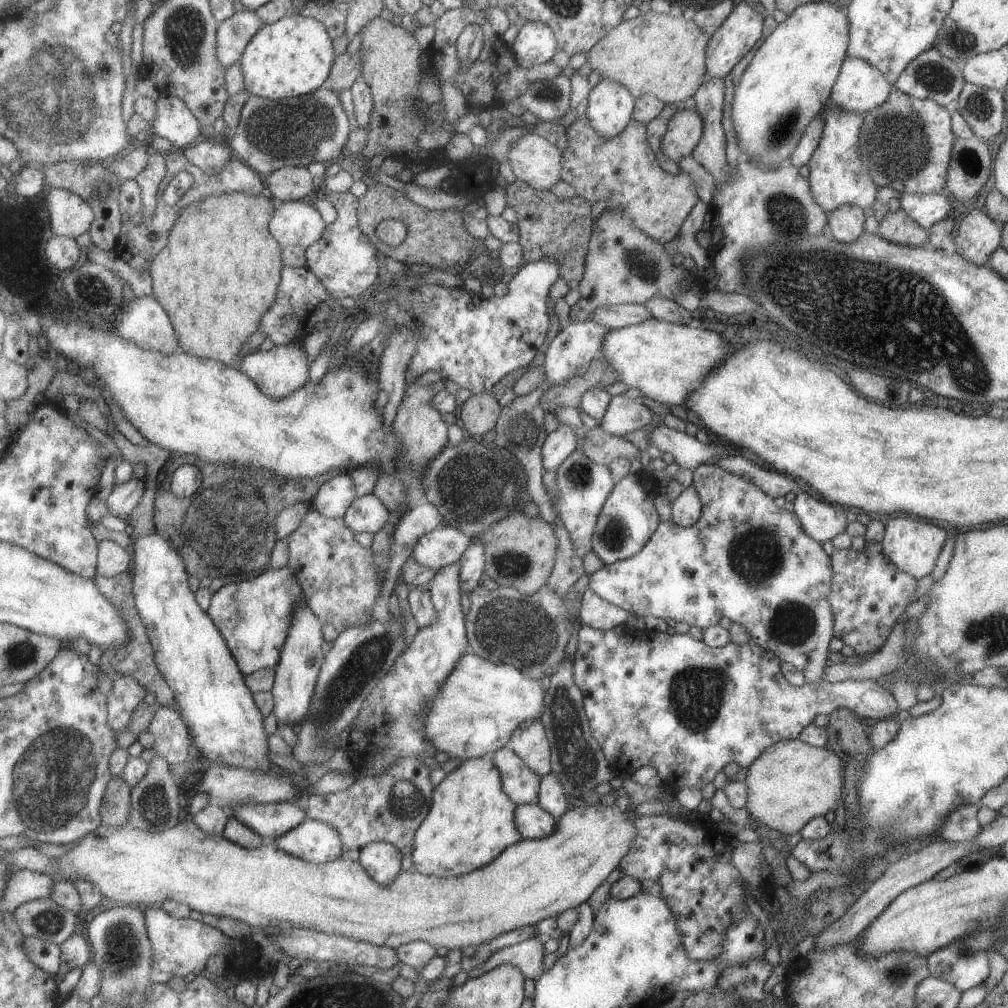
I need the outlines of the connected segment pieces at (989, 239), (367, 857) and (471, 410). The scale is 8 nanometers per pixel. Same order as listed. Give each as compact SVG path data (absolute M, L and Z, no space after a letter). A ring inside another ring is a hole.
M983 208L974 209L962 218L958 235L955 237L957 253L974 264L988 262L990 255L1001 245L1003 224L996 222Z
M374 841L362 851L361 863L380 884L392 884L403 873L404 853L394 843Z
M493 391L475 394L462 407L462 419L468 432L482 437L496 430L502 418L502 404Z

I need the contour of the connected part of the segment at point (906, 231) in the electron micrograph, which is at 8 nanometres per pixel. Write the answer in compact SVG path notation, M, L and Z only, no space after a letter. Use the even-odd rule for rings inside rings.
M904 209L888 211L881 222L879 231L882 238L906 246L922 247L929 245L930 234L920 226Z

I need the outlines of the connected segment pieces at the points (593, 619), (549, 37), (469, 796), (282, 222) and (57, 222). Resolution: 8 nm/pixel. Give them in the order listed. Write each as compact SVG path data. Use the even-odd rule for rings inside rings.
M589 586L583 592L580 612L581 623L595 629L607 631L619 624L626 623L629 612L600 598Z
M534 21L525 24L513 46L522 66L529 69L550 62L562 50L555 29Z
M493 756L466 759L435 788L432 810L417 835L413 854L414 870L427 875L458 877L492 864L512 845L526 839L517 822L518 810L519 804L512 800L504 788L503 772L494 762Z
M312 198L279 202L271 222L271 231L285 247L300 245L307 249L323 239L328 227L328 221Z
M49 188L45 197L54 236L78 238L91 232L97 212L83 196L68 189Z

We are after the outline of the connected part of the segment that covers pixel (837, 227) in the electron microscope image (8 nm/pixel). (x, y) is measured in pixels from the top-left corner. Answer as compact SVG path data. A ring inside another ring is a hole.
M842 205L828 213L827 228L832 236L841 243L852 243L865 233L867 216L863 208Z

